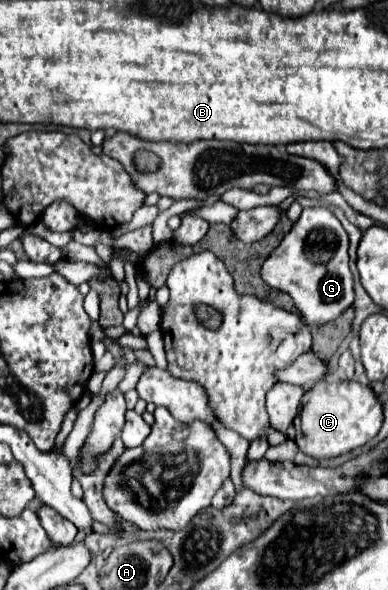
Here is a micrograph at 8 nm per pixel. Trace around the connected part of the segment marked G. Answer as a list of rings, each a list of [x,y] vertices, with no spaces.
[[[322,206],[304,208],[300,220],[264,262],[262,278],[268,286],[290,294],[308,328],[322,328],[334,322],[354,302],[348,268],[348,234],[340,220]]]

